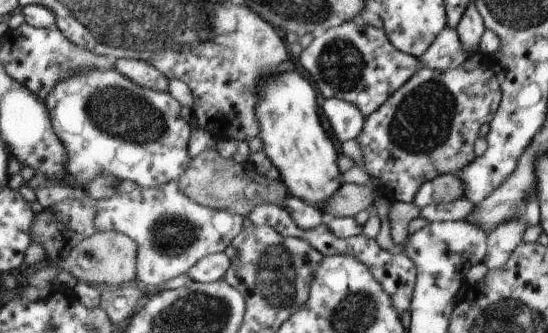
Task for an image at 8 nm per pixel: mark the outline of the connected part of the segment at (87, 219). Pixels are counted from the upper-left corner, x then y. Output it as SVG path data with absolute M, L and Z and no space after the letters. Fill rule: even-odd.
M177 181L150 188L136 187L112 198L94 200L86 197L62 200L35 214L32 242L45 249L45 261L61 264L76 245L99 232L121 232L138 244L136 280L140 286L158 286L184 274L196 261L209 254L223 252L230 240L242 230L246 218L228 210L208 208L186 198Z

